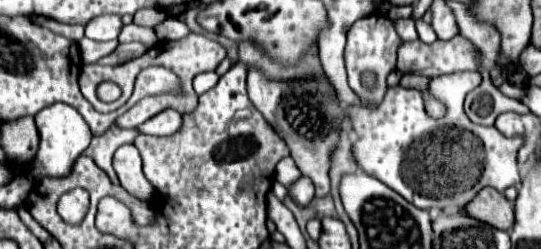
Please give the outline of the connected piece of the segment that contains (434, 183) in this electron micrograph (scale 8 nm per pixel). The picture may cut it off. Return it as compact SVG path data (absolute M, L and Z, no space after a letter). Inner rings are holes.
M478 71L434 77L430 91L448 105L448 115L442 119L426 115L422 93L418 89L404 89L400 85L388 89L384 103L374 111L364 111L358 105L346 107L354 131L352 155L356 163L364 173L380 179L408 203L426 211L440 209L454 213L488 185L504 191L520 183L516 161L518 149L514 149L510 139L500 131L494 127L474 125L464 113L464 97L480 83L482 77ZM486 175L490 175L490 181L486 181Z

